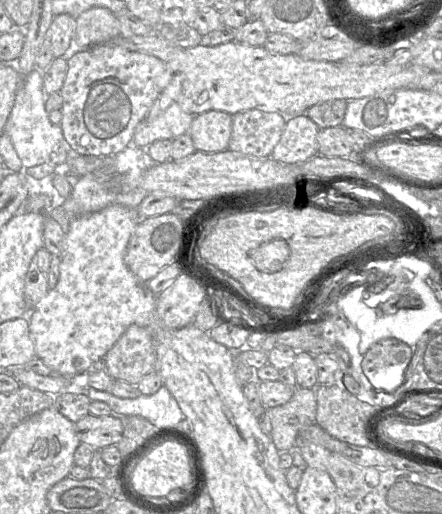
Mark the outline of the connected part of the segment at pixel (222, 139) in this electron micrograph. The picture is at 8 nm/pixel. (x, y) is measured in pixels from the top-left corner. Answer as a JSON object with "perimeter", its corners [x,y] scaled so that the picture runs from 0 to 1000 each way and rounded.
{"perimeter":[[[477,214],[439,226],[425,261],[443,294],[468,298],[516,290],[525,257],[525,224]]]}

